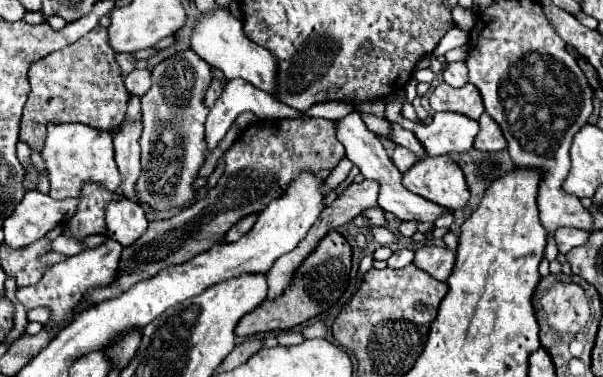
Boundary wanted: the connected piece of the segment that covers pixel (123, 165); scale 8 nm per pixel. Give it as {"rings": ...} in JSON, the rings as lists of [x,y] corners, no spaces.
{"rings":[[[124,122],[124,126],[114,134],[116,164],[118,164],[118,170],[120,170],[120,174],[122,174],[120,192],[122,192],[126,198],[130,198],[130,200],[134,200],[134,202],[138,202],[138,204],[142,204],[140,200],[136,200],[136,180],[138,180],[140,174],[142,174],[142,168],[140,168],[140,144],[138,144],[140,132],[142,132],[142,124],[138,124],[138,122]]]}

